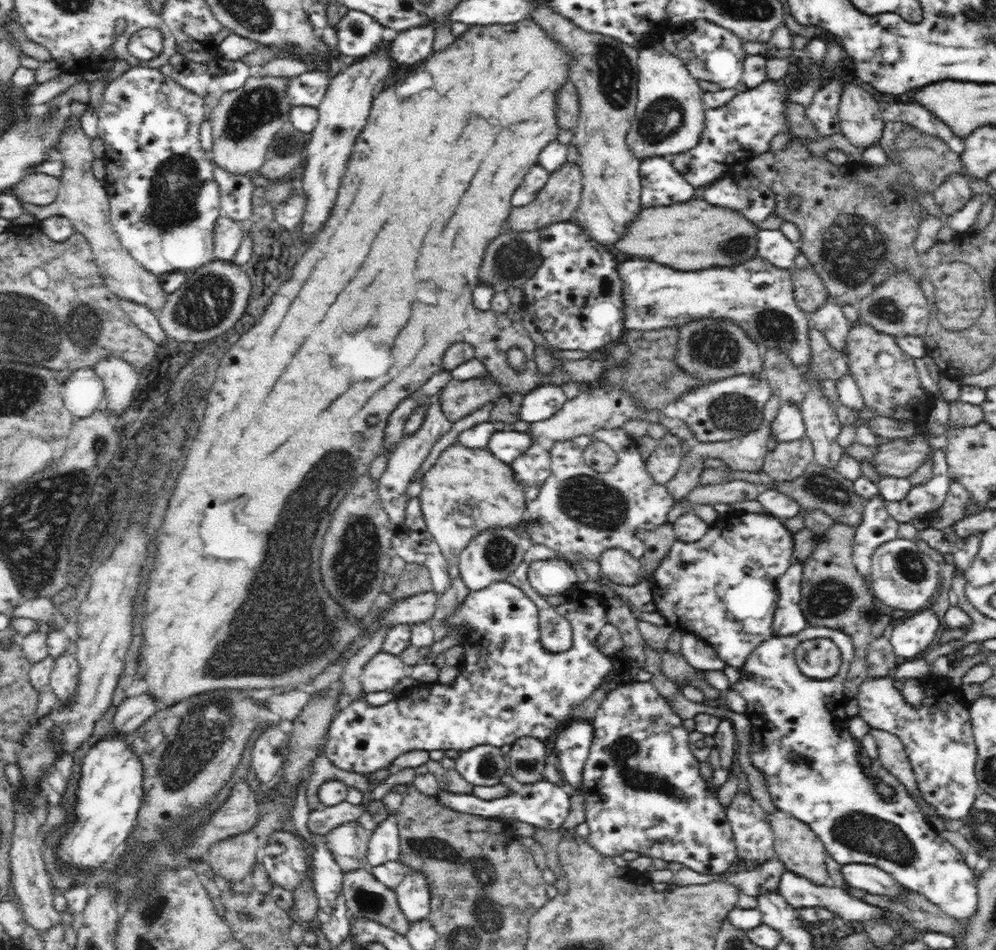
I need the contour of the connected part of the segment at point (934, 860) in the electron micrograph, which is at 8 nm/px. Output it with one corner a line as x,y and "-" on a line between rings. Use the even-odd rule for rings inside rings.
812,625
806,626
804,631
797,632
793,635
780,636
773,634
770,637
770,640
766,640
766,642
760,644
758,649
754,650
744,666
744,672
748,673
751,678
749,679
747,676
740,674
740,682
734,684
732,687
733,690
740,693
740,696
746,701
746,712
744,714
748,717
748,720
750,720
750,727
752,727
752,730
750,731
750,734
752,735
750,747
751,763
754,765
754,768
757,768
763,774
764,779
766,779
768,793
770,793
775,808
805,822
819,836
827,854
834,858
838,864
846,865
854,863
877,866
883,871
886,871
888,875
892,875
895,882
900,883
909,890
921,894
931,903
937,904
946,914
957,919
970,918
970,916
974,916
974,912
976,912
976,908
978,908
977,878
974,876
973,869
966,864
964,855
960,854
958,849
939,835
940,832
938,832
938,828
934,828
934,824
930,824
930,820
926,819
926,817
929,816
926,815
926,812
922,812
922,808
918,807
918,800
914,800
914,796
911,796
911,792
908,792
902,783
897,779
894,779
894,776
881,765
879,759
871,760
869,769
862,767
860,761
858,761
858,752
862,748
860,747
860,744
854,742
852,735
850,735
850,700
852,695
848,693
848,689
846,688
846,679
848,679
850,664
853,663
854,656
856,656
856,646
854,646
854,641
852,641
851,636
848,636
840,629
816,627
-
820,636
823,636
826,639
832,639
841,653
841,666
839,667
839,672
836,676
828,680
812,679
805,676
799,670
796,662
796,651
798,646
800,646
802,642
816,639
-
873,779
880,779
880,781
884,781
884,784
892,787
894,790
894,797
891,799
884,799
884,797
877,792
877,784
873,782

